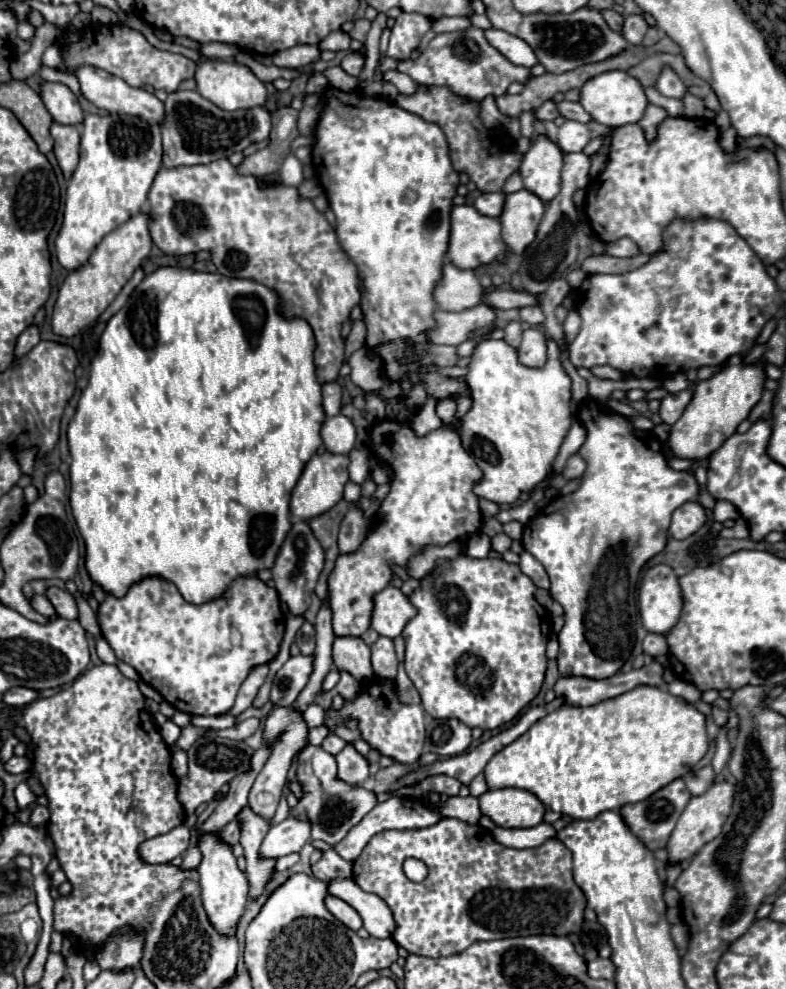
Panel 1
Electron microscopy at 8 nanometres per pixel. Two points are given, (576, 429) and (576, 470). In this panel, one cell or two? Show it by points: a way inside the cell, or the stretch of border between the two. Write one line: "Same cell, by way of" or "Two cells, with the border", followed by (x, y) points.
Two cells, with the border (560, 474), (563, 471), (563, 468), (565, 467), (567, 460), (573, 454), (577, 453)

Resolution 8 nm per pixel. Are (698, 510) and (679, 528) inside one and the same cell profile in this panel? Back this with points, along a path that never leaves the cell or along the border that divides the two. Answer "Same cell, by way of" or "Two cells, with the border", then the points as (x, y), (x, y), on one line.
Same cell, by way of (693, 524)

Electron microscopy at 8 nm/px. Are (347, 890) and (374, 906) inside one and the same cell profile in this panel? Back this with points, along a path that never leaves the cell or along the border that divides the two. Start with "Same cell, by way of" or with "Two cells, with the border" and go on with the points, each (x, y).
Same cell, by way of (359, 903)

